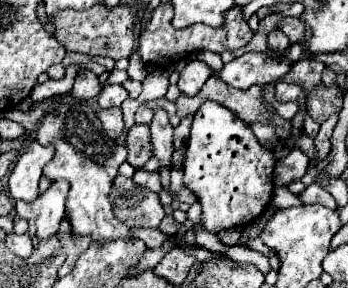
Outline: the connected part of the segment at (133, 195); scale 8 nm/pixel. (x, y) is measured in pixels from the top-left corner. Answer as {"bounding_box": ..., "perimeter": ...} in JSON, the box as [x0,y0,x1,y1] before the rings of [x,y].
{"bounding_box":[109,177,165,227],"perimeter":[[[121,177],[113,181],[113,191],[109,193],[113,203],[113,213],[127,227],[157,227],[165,217],[159,197],[145,187],[135,187],[133,179]]]}

